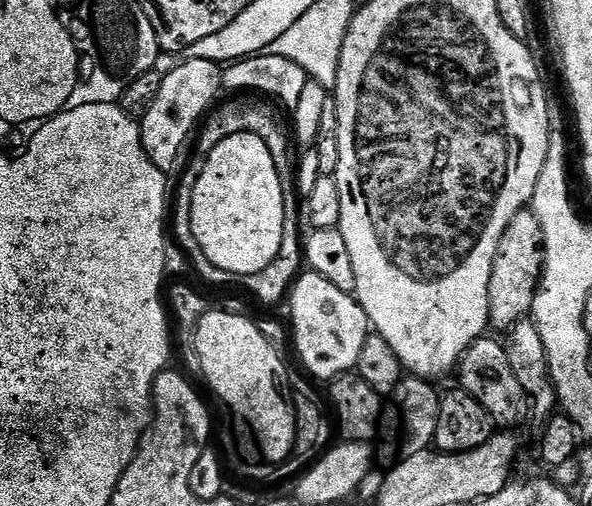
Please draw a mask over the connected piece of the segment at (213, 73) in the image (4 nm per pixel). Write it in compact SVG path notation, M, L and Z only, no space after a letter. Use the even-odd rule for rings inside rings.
M186 59L179 67L172 68L170 72L167 70L163 74L160 93L156 93L152 109L148 109L146 116L140 120L142 144L156 169L170 173L170 170L177 165L190 134L192 139L196 128L203 122L202 114L213 105L214 98L222 86L223 72L219 64L212 61Z

